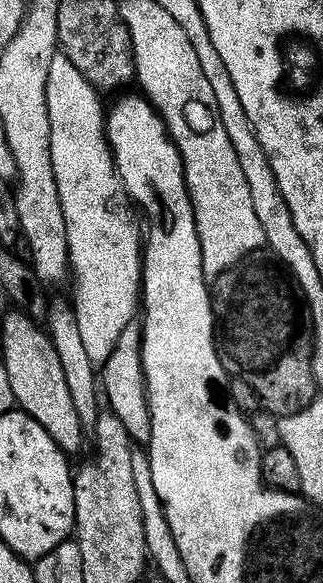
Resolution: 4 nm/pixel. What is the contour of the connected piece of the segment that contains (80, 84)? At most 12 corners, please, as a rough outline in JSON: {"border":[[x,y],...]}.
{"border":[[57,55],[49,151],[89,359],[141,305],[100,94]]}

